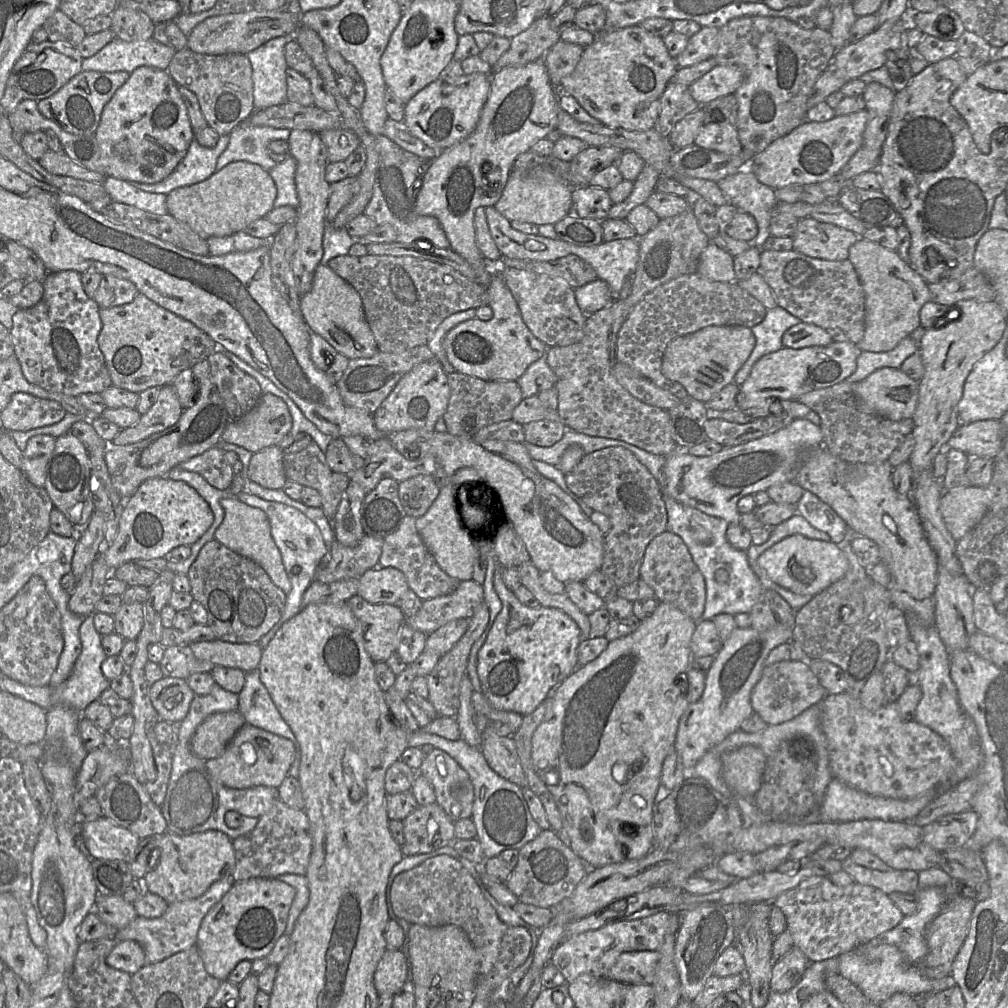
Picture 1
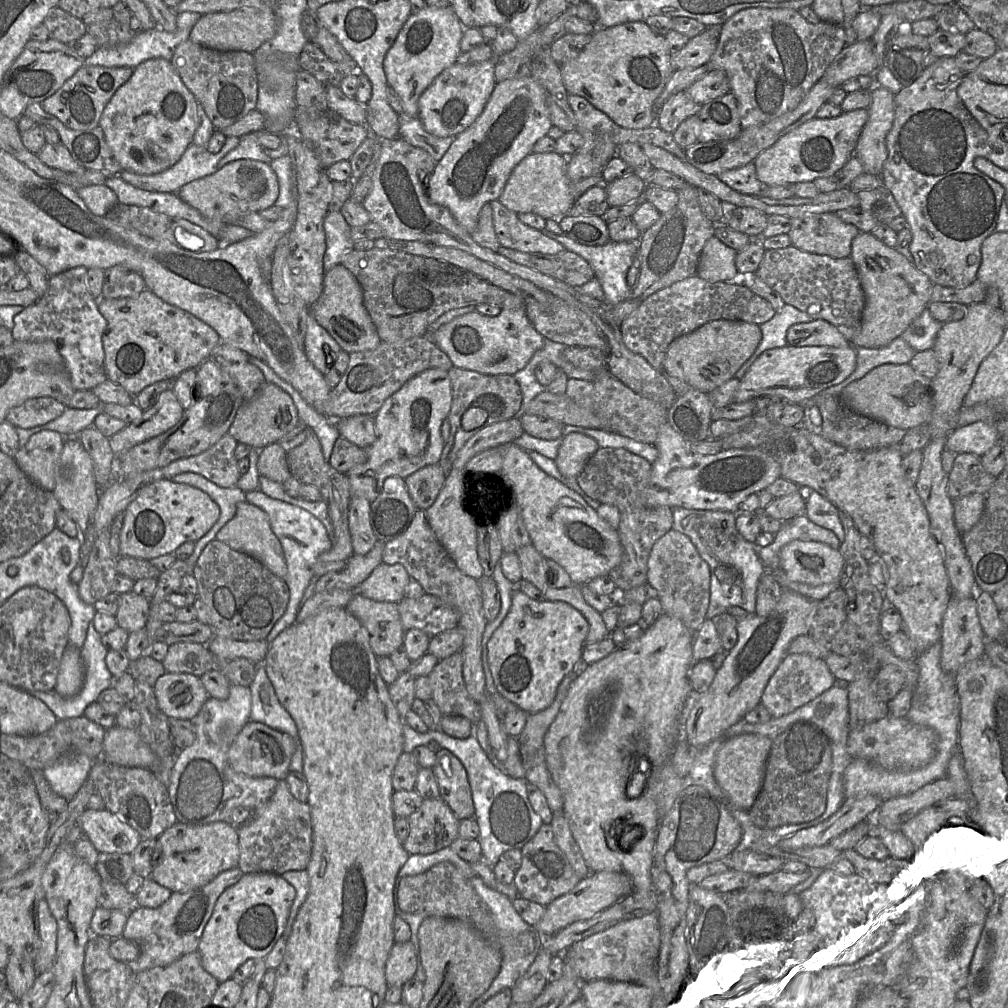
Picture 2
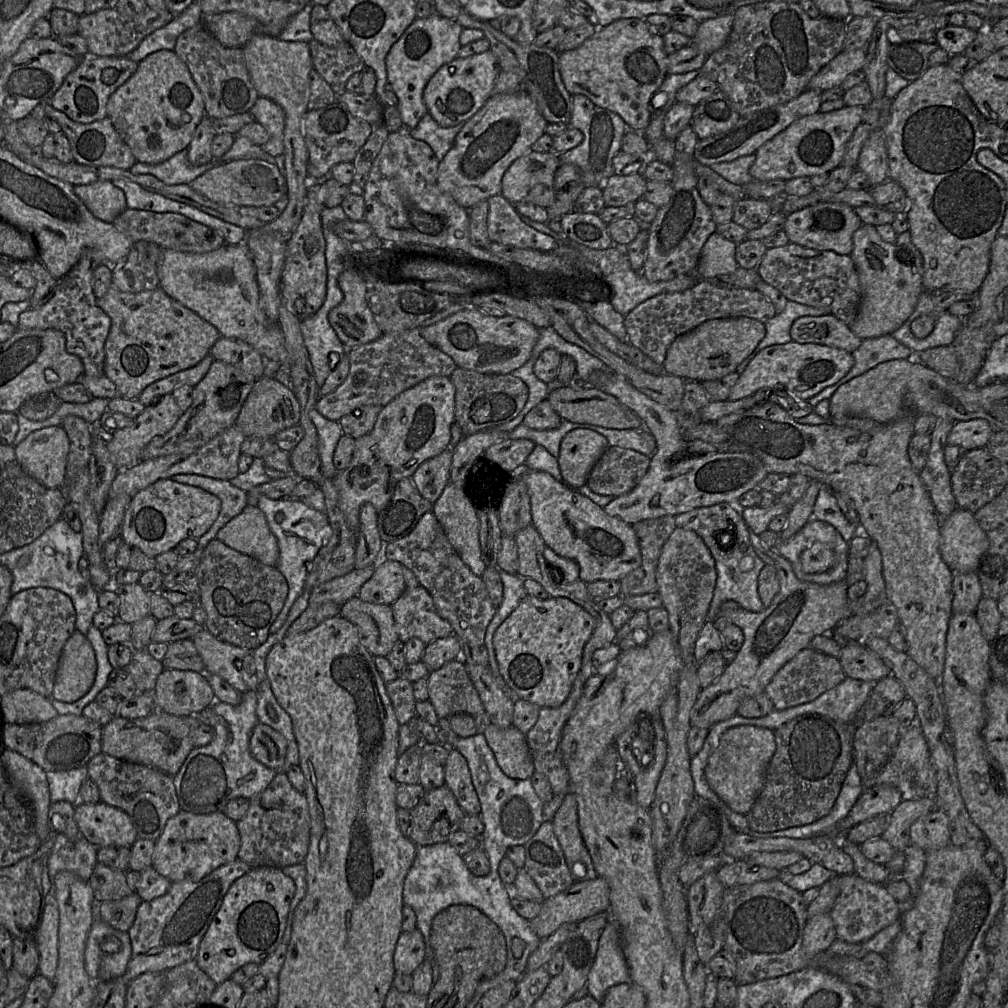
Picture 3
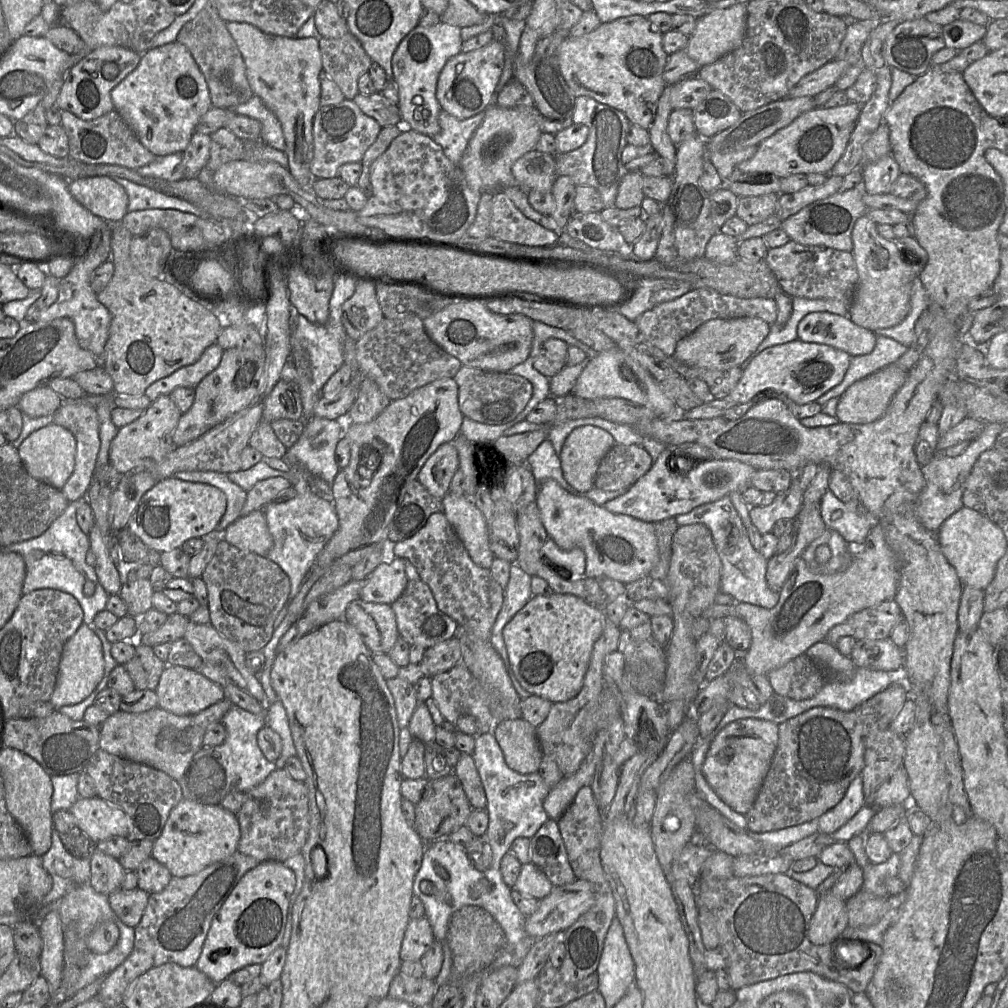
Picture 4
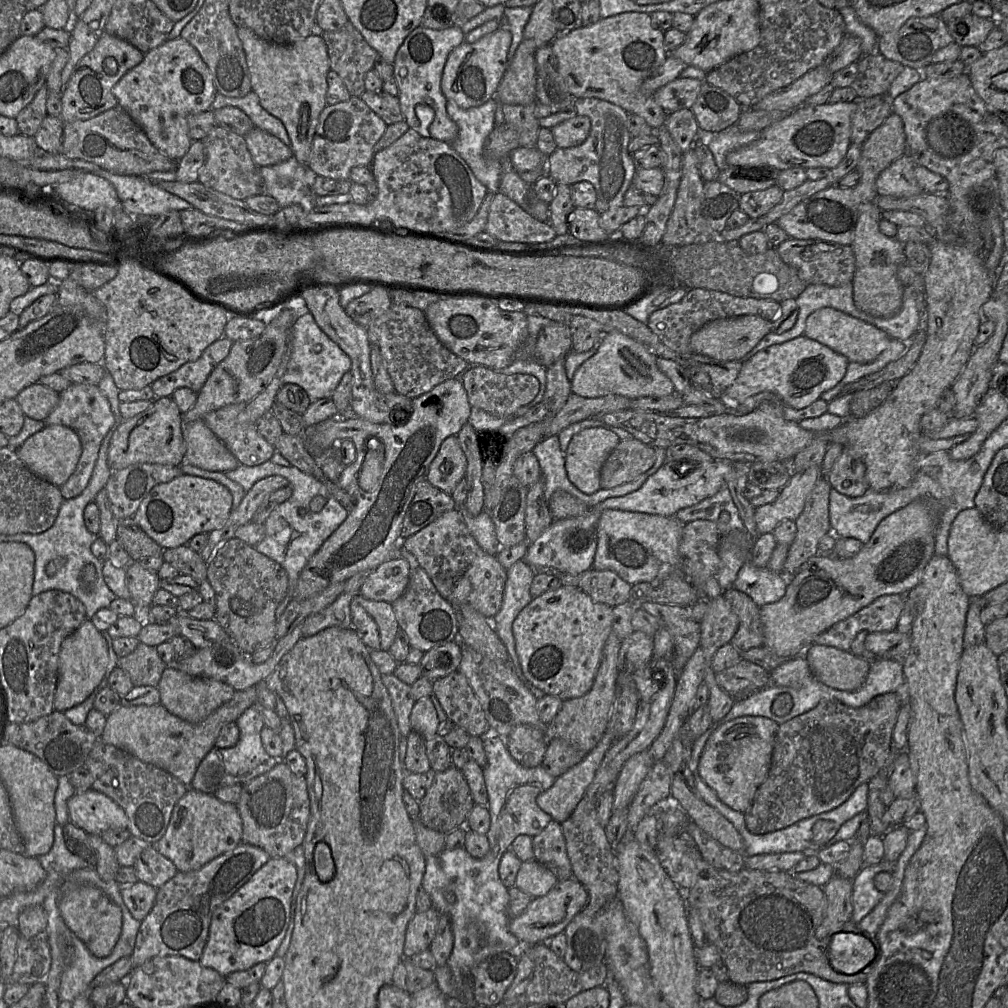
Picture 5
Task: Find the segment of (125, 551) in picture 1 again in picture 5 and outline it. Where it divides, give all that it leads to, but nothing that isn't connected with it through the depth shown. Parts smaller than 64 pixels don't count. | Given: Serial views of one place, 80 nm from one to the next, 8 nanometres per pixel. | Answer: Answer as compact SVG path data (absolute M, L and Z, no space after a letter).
M182 474L153 487L133 515L134 521L163 549L187 545L199 533L221 528L232 512L233 497L224 485L208 478Z

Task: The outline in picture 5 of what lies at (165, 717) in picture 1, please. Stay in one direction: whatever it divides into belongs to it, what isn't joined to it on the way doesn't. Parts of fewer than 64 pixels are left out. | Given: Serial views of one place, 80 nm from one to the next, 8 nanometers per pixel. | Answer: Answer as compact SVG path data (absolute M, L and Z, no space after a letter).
M168 665L165 668L157 688L160 694L160 704L174 716L192 724L203 721L213 711L229 701L235 693L235 690L225 683L188 675L174 665Z

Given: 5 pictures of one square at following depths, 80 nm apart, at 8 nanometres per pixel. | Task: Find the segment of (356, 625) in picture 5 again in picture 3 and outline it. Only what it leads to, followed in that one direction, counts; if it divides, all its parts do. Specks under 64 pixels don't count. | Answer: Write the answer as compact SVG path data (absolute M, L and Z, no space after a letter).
M354 596L341 606L340 615L358 628L374 657L387 656L400 640L391 605L374 604Z

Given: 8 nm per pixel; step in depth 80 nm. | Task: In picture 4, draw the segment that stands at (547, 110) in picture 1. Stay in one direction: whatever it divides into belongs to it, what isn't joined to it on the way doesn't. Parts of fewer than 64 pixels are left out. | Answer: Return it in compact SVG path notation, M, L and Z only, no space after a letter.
M489 105L484 113L484 120L469 140L459 165L467 184L474 191L503 191L507 187L519 185L511 173L512 165L525 153L534 149L542 133L543 117L535 106L503 108Z

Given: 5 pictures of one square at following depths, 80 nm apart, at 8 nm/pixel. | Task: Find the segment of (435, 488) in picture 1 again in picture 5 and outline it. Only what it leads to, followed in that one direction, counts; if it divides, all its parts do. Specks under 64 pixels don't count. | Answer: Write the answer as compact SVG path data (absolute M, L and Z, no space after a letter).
M457 435L447 437L431 462L426 480L447 494L451 494L465 477L467 459Z

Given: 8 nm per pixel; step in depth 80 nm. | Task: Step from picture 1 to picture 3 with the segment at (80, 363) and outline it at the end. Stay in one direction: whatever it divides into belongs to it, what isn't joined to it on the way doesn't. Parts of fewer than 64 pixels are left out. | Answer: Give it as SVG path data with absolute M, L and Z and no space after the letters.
M99 248L87 249L79 261L63 277L57 279L53 296L38 308L29 308L19 315L17 329L47 329L62 331L66 338L66 350L77 355L84 366L83 375L104 374L105 341L111 326L111 318L97 305L92 288L94 270L104 264Z

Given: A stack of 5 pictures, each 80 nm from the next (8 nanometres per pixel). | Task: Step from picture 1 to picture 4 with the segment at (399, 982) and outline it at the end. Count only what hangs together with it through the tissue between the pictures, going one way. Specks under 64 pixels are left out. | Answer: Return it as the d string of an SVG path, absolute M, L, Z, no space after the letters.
M425 916L410 919L401 943L401 961L420 961L434 940L432 927Z

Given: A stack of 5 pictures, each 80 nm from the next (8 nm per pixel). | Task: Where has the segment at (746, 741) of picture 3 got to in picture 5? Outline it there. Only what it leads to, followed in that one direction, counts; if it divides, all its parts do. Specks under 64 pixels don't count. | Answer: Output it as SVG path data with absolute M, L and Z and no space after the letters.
M742 716L720 726L710 736L700 757L698 770L705 783L715 791L719 799L735 811L745 812L750 808L756 791L768 776L772 753L779 725L761 716Z

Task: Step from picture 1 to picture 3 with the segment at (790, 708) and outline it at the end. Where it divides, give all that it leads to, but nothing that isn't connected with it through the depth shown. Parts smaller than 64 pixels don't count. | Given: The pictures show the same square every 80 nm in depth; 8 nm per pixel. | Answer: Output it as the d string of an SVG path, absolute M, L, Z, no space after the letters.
M806 648L789 660L771 679L764 692L771 700L773 709L784 710L790 707L799 706L811 702L834 688L845 679L845 674L839 663L838 658L825 655L811 648Z

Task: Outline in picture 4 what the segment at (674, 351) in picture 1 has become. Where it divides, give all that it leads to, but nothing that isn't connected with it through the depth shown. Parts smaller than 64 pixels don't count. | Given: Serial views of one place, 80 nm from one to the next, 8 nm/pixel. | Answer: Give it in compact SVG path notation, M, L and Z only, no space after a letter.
M758 317L712 319L678 341L673 356L680 362L709 370L740 366L751 356L770 331L769 323Z

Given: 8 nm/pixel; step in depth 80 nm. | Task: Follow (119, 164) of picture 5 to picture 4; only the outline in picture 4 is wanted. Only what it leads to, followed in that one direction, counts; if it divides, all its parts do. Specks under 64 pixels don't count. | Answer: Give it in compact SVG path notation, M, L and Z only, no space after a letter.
M60 110L61 125L69 143L69 157L88 164L113 164L136 170L157 157L146 149L116 110L96 119L82 120L74 114Z

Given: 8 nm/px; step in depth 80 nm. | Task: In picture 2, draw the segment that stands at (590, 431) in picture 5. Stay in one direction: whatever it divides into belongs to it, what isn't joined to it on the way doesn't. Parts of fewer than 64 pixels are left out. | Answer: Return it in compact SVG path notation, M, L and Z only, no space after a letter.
M572 432L563 439L555 463L559 472L568 479L576 479L599 445L595 439Z

